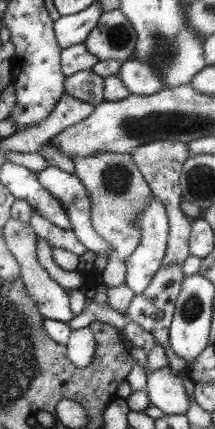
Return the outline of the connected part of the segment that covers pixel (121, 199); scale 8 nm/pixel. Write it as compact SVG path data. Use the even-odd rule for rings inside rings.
M99 152L90 157L71 158L75 176L85 187L91 203L90 221L93 231L105 240L109 247L106 265L99 273L104 286L118 287L124 284L124 262L139 243L141 230L135 224L135 213L141 211L151 192L143 175L127 154Z

